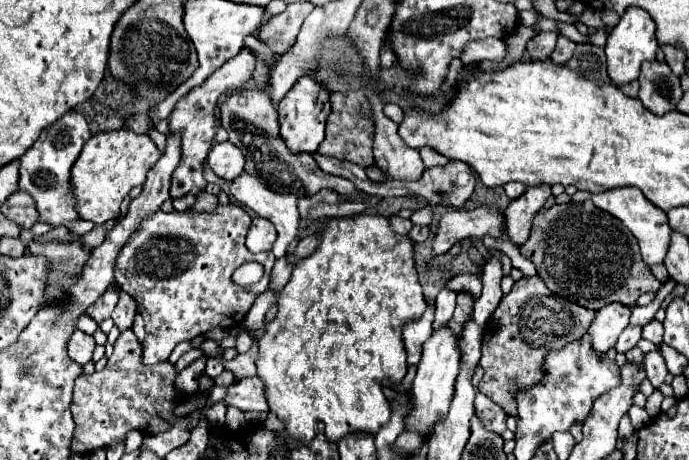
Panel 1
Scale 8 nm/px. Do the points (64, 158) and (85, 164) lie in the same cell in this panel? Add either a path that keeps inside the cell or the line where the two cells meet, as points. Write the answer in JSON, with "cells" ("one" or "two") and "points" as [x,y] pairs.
{"cells":"two","points":[[81,219],[76,209],[77,199],[74,193],[74,185],[72,185],[72,167],[80,156],[84,145],[93,134]]}

